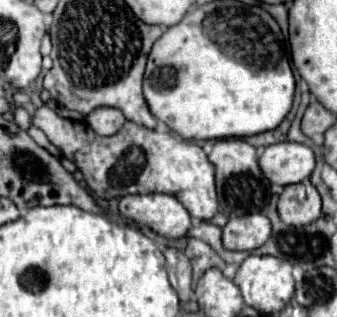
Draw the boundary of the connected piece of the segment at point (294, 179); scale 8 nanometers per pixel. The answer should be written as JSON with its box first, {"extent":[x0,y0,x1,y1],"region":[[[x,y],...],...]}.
{"extent":[259,142,315,186],"region":[[[277,142],[265,148],[259,168],[271,184],[287,186],[303,182],[315,168],[313,150],[299,142]]]}

